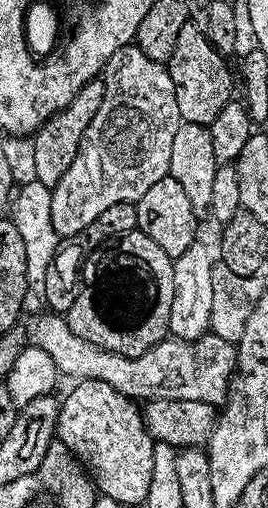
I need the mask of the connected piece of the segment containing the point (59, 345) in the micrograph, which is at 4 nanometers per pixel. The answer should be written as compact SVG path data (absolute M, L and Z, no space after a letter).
M42 312L33 317L25 327L25 334L30 345L47 351L52 357L56 371L60 375L73 377L73 380L97 379L109 383L130 399L148 402L153 399L201 400L214 406L221 406L227 401L230 381L234 375L237 348L234 343L224 340L210 332L192 340L167 337L154 345L141 356L125 357L119 353L97 348L87 340L73 334L64 315L54 312Z

